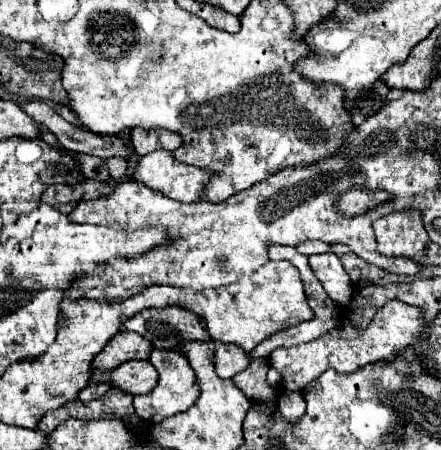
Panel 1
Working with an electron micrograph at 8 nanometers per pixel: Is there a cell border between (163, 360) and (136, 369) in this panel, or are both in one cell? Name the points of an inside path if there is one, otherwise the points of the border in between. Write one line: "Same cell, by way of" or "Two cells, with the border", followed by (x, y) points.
Two cells, with the border (134, 396), (150, 393), (157, 386), (159, 374), (158, 371), (154, 368), (154, 365), (149, 360)

